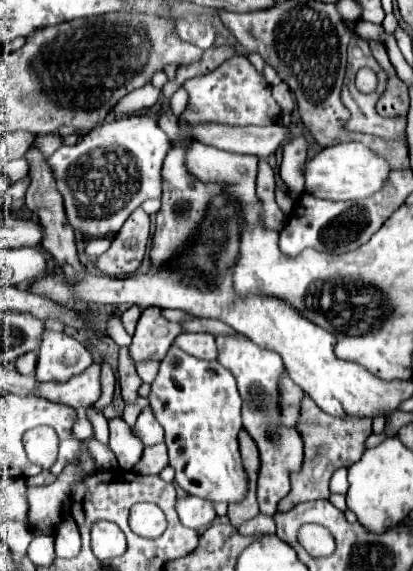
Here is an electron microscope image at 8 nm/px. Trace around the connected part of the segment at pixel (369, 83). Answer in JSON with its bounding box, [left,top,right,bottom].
[357,70,377,92]

